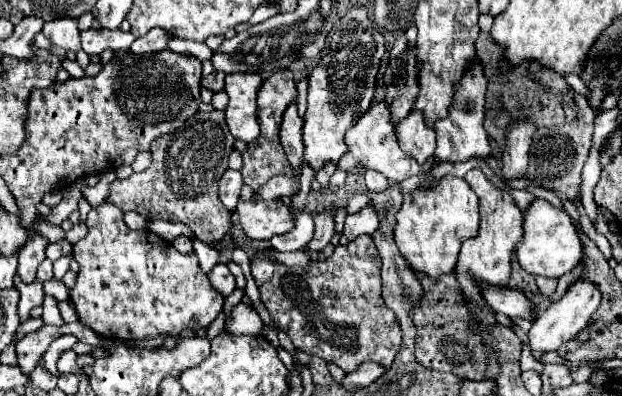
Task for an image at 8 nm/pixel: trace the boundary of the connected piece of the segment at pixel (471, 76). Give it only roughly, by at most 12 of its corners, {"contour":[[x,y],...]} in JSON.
{"contour":[[484,63],[454,87],[450,115],[434,123],[436,161],[484,159]]}

